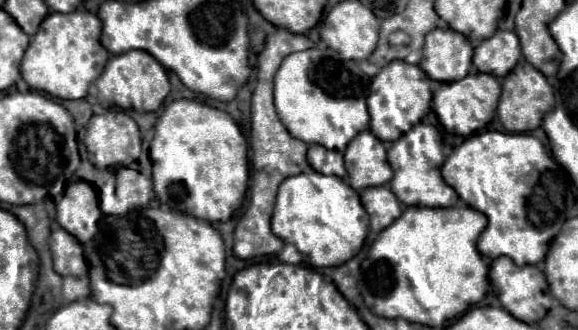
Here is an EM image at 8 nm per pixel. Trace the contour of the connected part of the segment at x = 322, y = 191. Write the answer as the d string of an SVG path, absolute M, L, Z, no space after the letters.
M311 171L287 177L279 185L271 229L285 243L295 245L309 265L335 267L359 253L369 231L369 219L359 201L359 193L351 185L341 177Z

